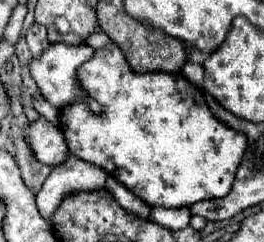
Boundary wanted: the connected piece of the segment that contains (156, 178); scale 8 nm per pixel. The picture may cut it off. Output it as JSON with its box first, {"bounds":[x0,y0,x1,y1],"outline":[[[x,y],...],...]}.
{"bounds":[59,42,247,208],"outline":[[[109,42],[105,48],[95,50],[87,64],[79,68],[79,82],[83,82],[87,96],[103,106],[103,114],[95,116],[85,102],[69,104],[59,112],[59,130],[73,156],[103,168],[149,206],[183,208],[201,200],[221,198],[231,190],[235,172],[247,150],[247,134],[219,122],[207,108],[203,90],[187,82],[181,72],[137,74],[131,70],[123,50],[115,42]]]}

